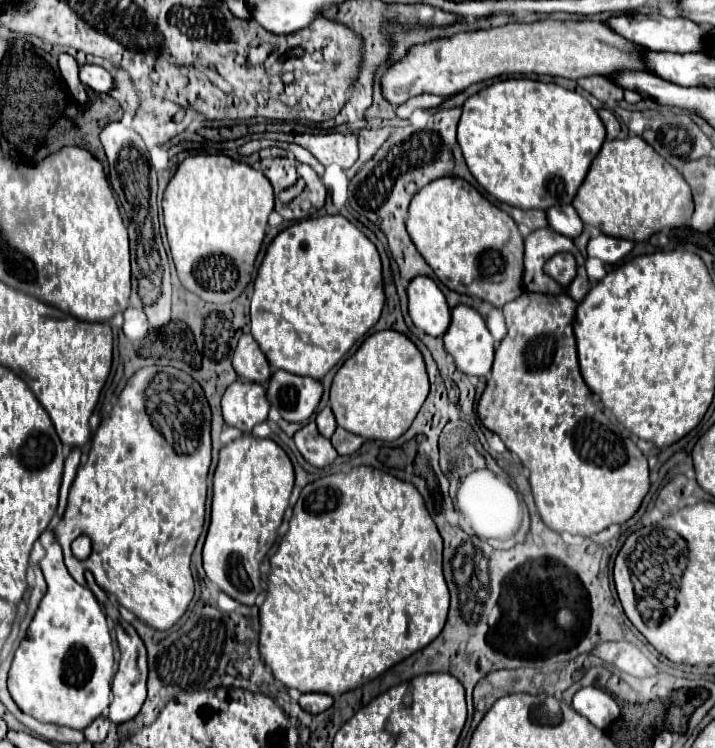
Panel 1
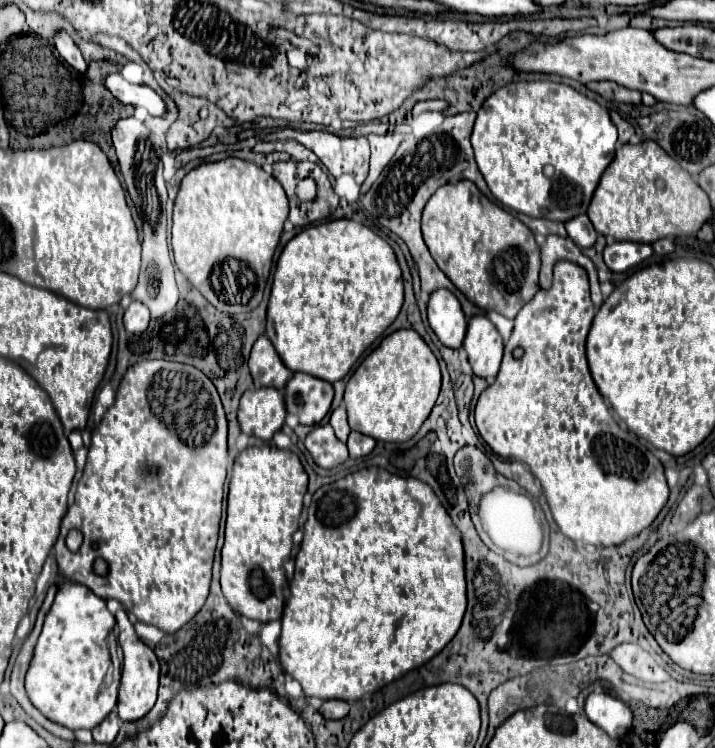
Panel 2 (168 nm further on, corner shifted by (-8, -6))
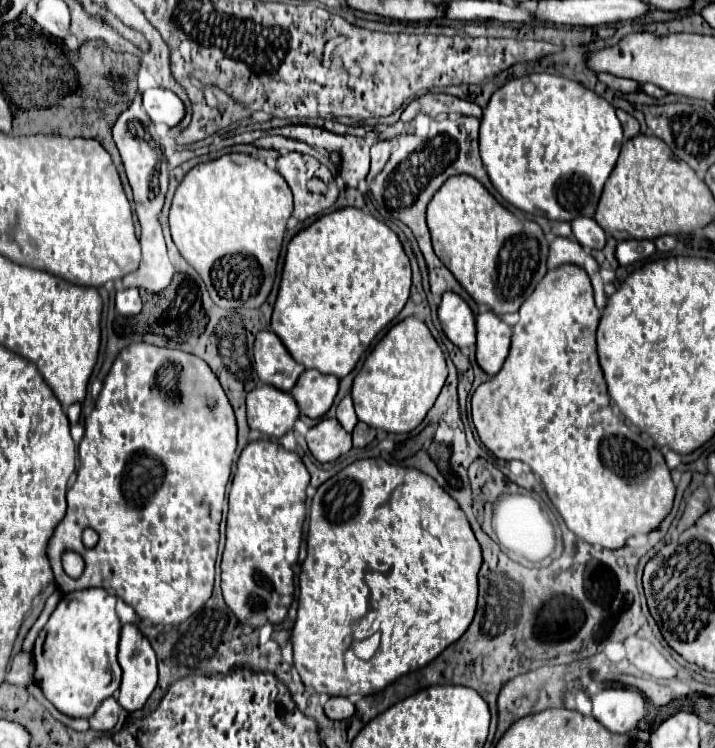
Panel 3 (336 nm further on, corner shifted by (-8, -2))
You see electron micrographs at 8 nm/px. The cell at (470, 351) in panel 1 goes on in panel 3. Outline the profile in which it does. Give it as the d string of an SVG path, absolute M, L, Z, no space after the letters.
M493 312L477 316L477 362L489 374L497 374L509 354L511 326Z

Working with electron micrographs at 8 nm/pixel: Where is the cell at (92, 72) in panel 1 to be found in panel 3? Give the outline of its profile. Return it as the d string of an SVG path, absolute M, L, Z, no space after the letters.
M163 88L147 90L143 94L143 106L153 122L161 122L167 126L177 126L185 116L185 104L181 102L181 98Z

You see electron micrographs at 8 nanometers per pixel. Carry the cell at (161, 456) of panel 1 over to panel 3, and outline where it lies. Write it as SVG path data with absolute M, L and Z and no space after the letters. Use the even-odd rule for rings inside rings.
M133 342L127 348L123 348L109 374L103 380L103 388L101 394L95 402L95 408L91 412L91 416L85 418L85 436L79 442L79 470L77 470L77 480L75 484L67 490L67 514L65 518L55 526L53 536L47 542L47 558L51 564L51 570L55 574L55 582L57 588L67 594L67 592L75 592L75 590L85 590L85 588L105 588L109 592L113 592L117 598L121 598L123 602L127 602L129 606L135 608L137 616L141 620L149 620L153 624L181 624L183 620L187 620L193 612L197 612L209 598L213 592L213 574L215 574L215 563L217 558L217 546L219 546L219 522L221 522L221 510L223 510L226 498L227 483L231 476L231 462L233 462L233 454L237 448L237 422L235 422L235 412L217 380L217 376L211 372L211 368L197 356L181 352L181 350L171 350L171 348L161 348L155 344L147 344L147 342ZM85 528L93 528L99 534L99 542L95 544L95 548L85 548L81 534ZM65 550L73 550L77 554L81 554L81 558L85 560L85 570L83 574L73 580L63 572L61 566L61 556Z

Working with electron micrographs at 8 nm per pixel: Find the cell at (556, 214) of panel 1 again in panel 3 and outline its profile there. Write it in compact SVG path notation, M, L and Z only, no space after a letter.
M579 218L571 222L573 228L573 236L577 238L577 242L581 246L585 246L587 250L601 250L607 242L603 228L593 220L593 218Z

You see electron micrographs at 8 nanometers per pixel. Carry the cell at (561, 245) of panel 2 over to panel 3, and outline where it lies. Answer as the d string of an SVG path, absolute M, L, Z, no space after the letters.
M555 238L551 242L547 266L549 266L549 270L555 270L561 264L577 264L577 266L581 266L589 274L589 278L593 282L593 290L595 290L597 308L603 310L607 304L607 296L604 291L605 283L599 276L599 264L595 262L595 258L591 254L587 254L585 248L577 240Z

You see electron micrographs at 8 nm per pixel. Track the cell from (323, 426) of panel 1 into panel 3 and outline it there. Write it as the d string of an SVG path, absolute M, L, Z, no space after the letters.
M345 396L345 398L339 402L339 406L337 406L337 418L339 418L339 422L343 424L343 428L345 428L347 432L353 432L353 428L355 428L355 424L357 424L359 420L357 420L357 414L355 414L351 396Z

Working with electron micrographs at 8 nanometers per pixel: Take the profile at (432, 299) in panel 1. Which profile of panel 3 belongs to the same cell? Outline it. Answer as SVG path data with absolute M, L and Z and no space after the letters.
M445 292L439 304L439 320L447 338L459 346L469 348L475 346L475 316L469 304L453 292Z

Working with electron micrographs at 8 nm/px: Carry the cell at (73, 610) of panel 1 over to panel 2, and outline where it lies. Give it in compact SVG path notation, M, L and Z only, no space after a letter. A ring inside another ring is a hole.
M67 578L59 580L55 602L45 616L35 654L25 676L25 690L31 704L51 722L69 730L93 730L115 708L121 664L109 644L113 628L115 616L107 610L103 598L95 596L83 584L75 584ZM111 664L111 684L107 684Z

